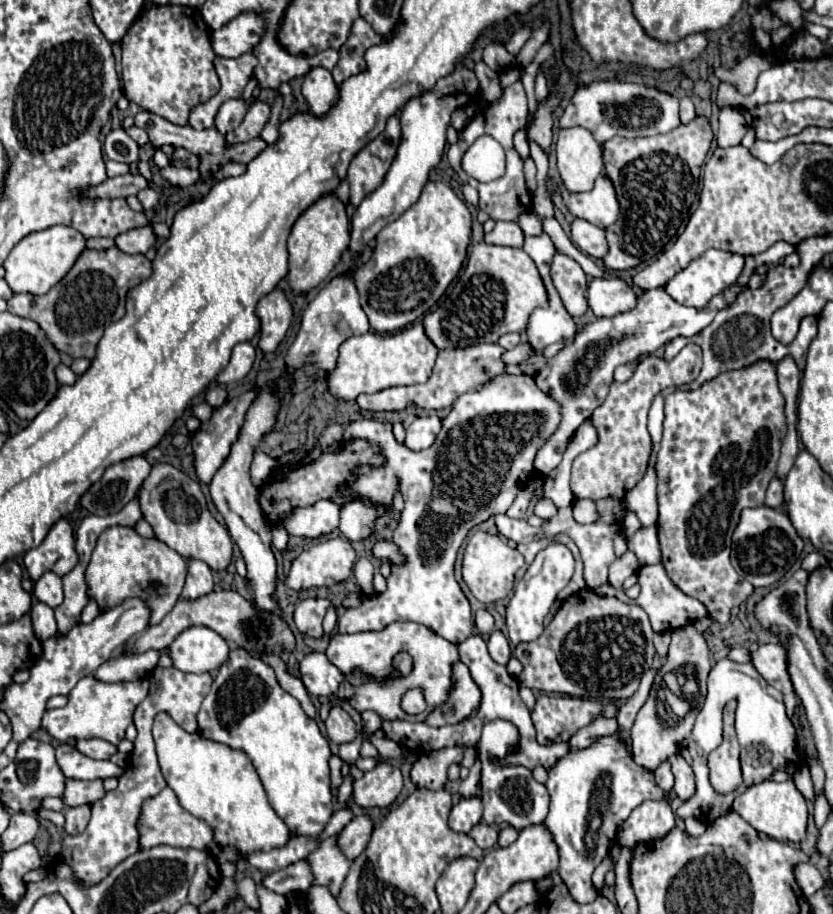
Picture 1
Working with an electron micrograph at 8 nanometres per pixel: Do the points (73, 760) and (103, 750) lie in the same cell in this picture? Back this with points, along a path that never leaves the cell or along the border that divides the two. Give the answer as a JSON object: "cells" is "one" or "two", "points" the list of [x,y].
{"cells":"two","points":[[74,746],[74,748],[77,749],[79,753],[82,753],[83,755],[90,757],[91,759],[109,760]]}

